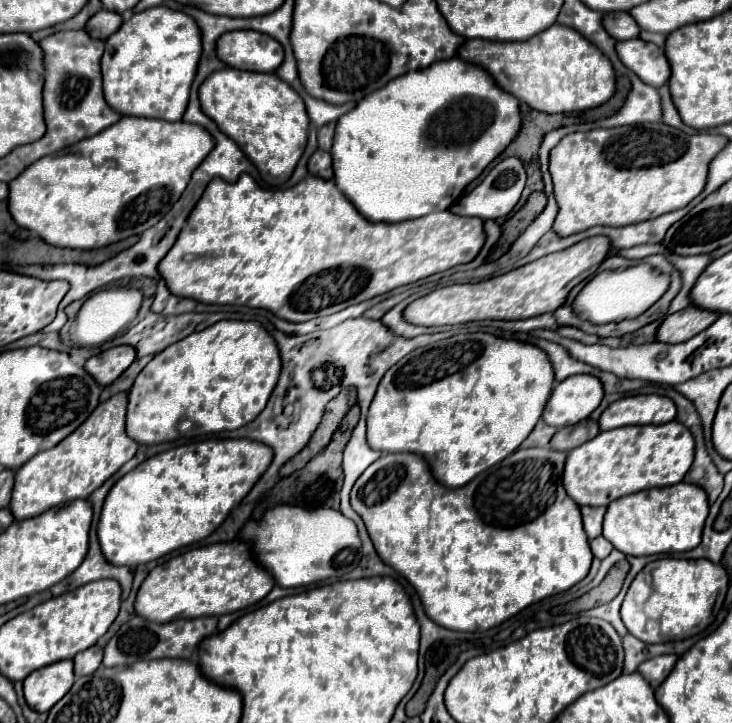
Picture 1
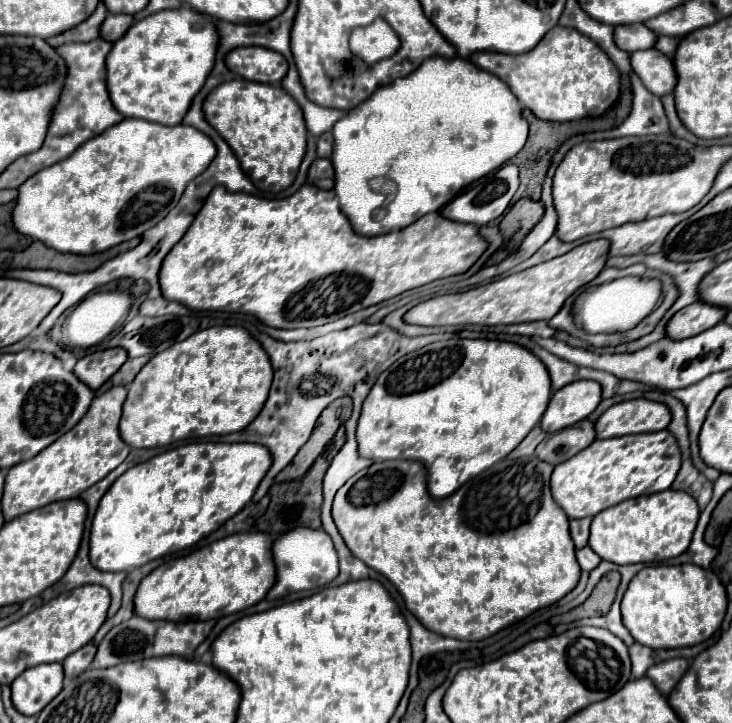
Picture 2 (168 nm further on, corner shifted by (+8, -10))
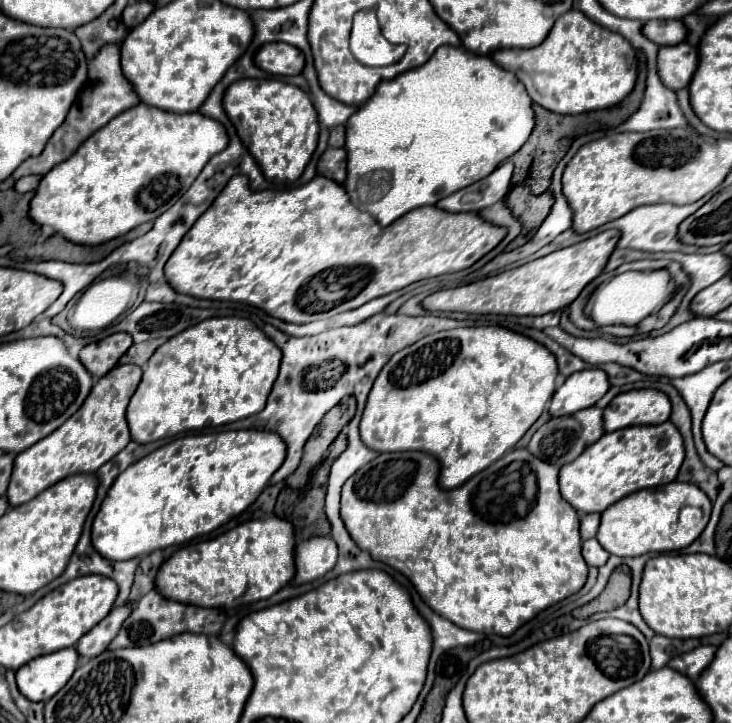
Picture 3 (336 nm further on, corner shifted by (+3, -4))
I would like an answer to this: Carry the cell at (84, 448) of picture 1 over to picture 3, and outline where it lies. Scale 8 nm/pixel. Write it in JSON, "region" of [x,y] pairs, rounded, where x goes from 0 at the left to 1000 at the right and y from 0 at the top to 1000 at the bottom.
{"region":[[[163,502],[127,533],[111,566],[100,571],[100,577],[94,577],[94,582],[83,588],[83,593],[75,593],[72,599],[67,599],[67,604],[51,610],[51,615],[42,615],[40,621],[34,621],[34,627],[26,627],[20,632],[18,657],[10,676],[12,696],[18,701],[37,696],[45,687],[51,687],[51,682],[72,671],[75,665],[83,665],[89,657],[108,654],[108,651],[116,651],[116,654],[133,651],[141,640],[157,632],[179,610],[171,566],[193,527],[193,519],[195,513],[190,505]]]}

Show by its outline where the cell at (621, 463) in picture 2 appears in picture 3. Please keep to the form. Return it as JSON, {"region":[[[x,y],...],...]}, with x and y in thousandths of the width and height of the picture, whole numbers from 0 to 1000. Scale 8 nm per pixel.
{"region":[[[917,582],[900,588],[857,591],[851,596],[827,599],[816,613],[805,615],[794,632],[766,646],[766,685],[794,712],[821,710],[840,693],[865,679],[911,671],[922,665],[936,632],[933,604]]]}

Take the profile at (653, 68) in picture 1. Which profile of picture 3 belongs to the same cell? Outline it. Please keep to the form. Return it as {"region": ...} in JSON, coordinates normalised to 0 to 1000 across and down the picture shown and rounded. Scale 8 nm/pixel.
{"region":[[[941,59],[900,68],[900,84],[898,84],[900,107],[919,126],[928,126],[944,115],[952,90],[955,90],[955,68]]]}

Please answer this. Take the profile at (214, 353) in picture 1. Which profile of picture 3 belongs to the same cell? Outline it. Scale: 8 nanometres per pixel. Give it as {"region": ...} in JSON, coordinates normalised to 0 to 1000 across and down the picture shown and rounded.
{"region":[[[291,438],[253,455],[247,463],[225,472],[195,508],[195,524],[173,563],[173,585],[179,582],[179,607],[204,613],[223,604],[236,604],[250,596],[275,593],[283,585],[307,588],[354,571],[362,563],[365,546],[378,524],[381,499],[384,483],[340,441]]]}

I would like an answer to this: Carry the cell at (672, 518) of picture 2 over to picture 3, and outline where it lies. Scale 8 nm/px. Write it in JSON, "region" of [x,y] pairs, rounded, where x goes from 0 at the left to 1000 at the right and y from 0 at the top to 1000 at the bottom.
{"region":[[[919,665],[906,674],[887,674],[837,696],[821,712],[816,748],[835,768],[870,770],[881,765],[928,762],[941,757],[963,732],[971,715],[969,687],[947,668]]]}

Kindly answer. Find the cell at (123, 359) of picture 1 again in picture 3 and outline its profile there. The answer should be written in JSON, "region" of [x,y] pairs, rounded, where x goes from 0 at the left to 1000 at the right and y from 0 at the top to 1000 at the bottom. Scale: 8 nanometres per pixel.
{"region":[[[176,461],[149,463],[133,474],[116,477],[108,488],[108,499],[130,524],[138,524],[163,502],[165,491],[179,480],[179,474],[182,469],[176,466]]]}

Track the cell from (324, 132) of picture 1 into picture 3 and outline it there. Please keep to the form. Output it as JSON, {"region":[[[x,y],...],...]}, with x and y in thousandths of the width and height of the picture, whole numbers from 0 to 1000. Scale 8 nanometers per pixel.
{"region":[[[471,173],[455,176],[449,189],[449,203],[469,203],[471,201]]]}

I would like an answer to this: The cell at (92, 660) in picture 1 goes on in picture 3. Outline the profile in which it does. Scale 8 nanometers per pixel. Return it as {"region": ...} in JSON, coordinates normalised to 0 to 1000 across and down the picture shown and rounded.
{"region":[[[171,834],[165,840],[154,840],[149,853],[143,853],[143,859],[138,859],[138,864],[130,864],[116,881],[111,881],[111,887],[105,889],[105,900],[111,909],[133,909],[135,903],[141,903],[149,889],[154,887],[157,876],[165,870],[168,859],[179,851],[182,837]]]}

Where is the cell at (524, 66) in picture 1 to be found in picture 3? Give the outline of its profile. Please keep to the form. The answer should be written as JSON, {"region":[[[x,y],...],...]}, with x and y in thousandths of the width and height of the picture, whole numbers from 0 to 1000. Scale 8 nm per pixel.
{"region":[[[788,12],[766,21],[739,62],[728,68],[684,68],[684,93],[706,104],[734,145],[769,159],[837,148],[862,129],[870,112],[865,62]]]}

